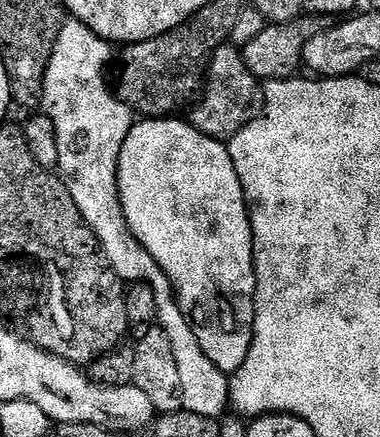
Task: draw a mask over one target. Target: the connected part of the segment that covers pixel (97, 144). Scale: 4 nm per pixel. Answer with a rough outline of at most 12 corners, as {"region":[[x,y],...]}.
{"region":[[66,18],[41,98],[56,170],[122,283],[151,285],[182,408],[220,420],[230,376],[123,213],[135,112],[105,84],[109,40]]}

